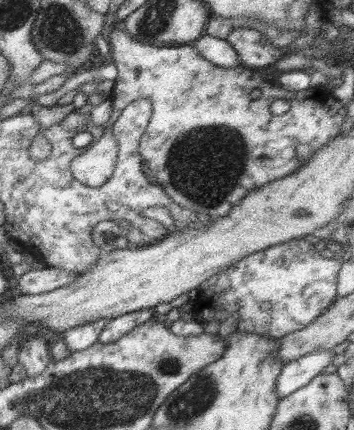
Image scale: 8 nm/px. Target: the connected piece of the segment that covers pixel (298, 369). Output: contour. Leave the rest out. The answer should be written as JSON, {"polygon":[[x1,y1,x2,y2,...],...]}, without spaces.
{"polygon":[[333,348,318,349,283,364,275,384,278,398,285,397,309,383,311,378,331,364,335,355]]}

